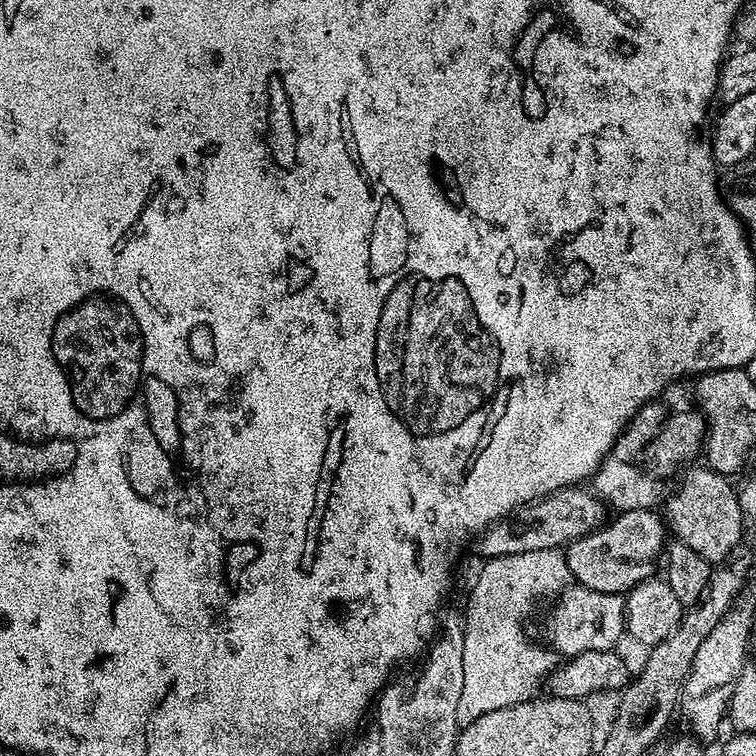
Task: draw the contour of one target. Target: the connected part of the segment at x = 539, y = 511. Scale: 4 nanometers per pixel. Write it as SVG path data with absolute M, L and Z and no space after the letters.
M584 486L559 488L549 496L523 504L501 520L495 520L485 528L475 541L476 548L484 558L525 553L530 550L567 549L578 538L595 532L606 523L606 505L595 492Z

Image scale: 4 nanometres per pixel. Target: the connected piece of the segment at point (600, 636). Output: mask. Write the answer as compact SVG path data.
M577 584L568 586L557 597L548 618L548 636L551 647L565 657L577 656L586 650L613 651L624 627L625 597L619 593L590 590Z

